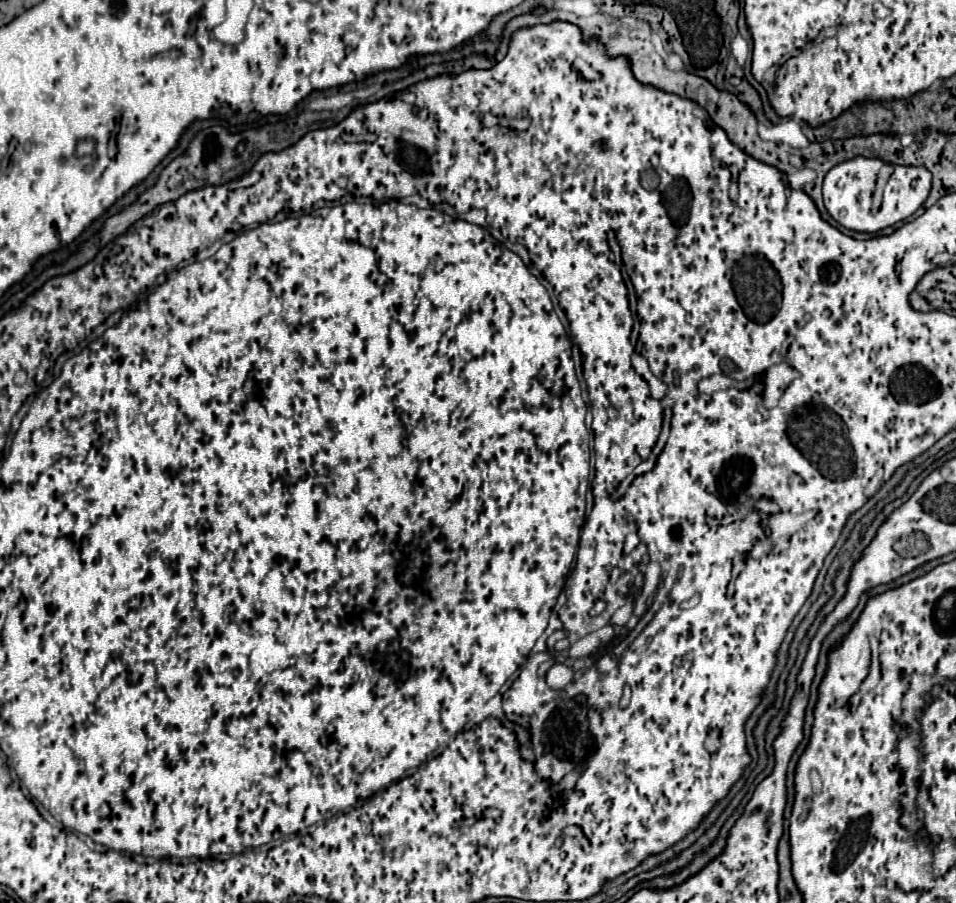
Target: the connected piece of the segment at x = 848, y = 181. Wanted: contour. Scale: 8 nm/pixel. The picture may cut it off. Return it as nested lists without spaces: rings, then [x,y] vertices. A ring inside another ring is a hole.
[[[851,158],[833,166],[823,182],[823,202],[829,214],[847,230],[877,232],[909,218],[929,196],[931,172],[925,166],[885,164],[879,158]]]

